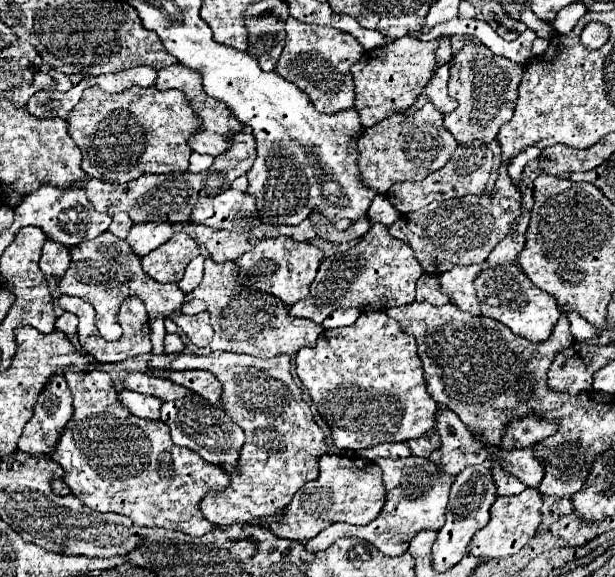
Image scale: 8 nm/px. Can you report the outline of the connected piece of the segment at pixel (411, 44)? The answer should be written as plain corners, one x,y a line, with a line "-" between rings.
404,36
394,40
386,48
364,52
362,60
358,60
350,70
354,76
354,92
356,92
354,106
360,112
364,128
370,128
382,122
384,118
396,112
404,112
418,100
422,88
428,84
428,80
436,70
436,58
434,58
436,46
438,46
436,40
422,42
422,40

